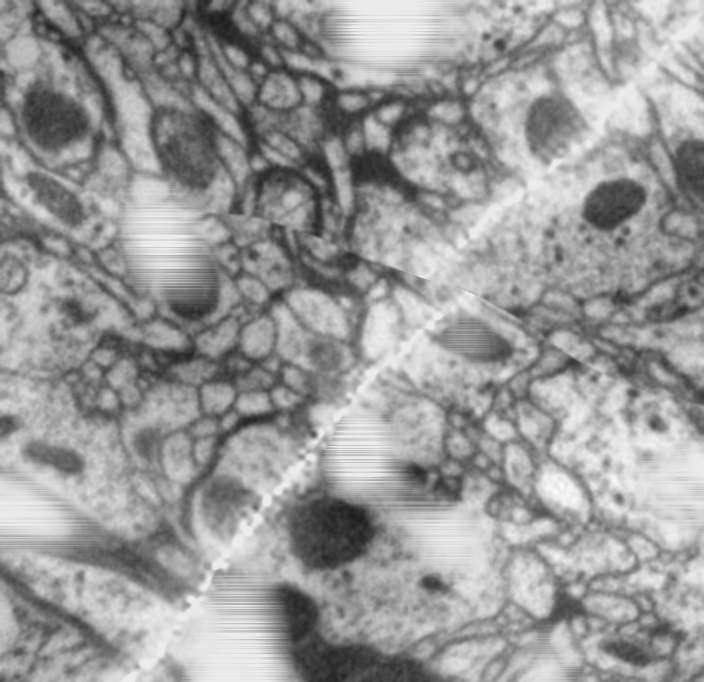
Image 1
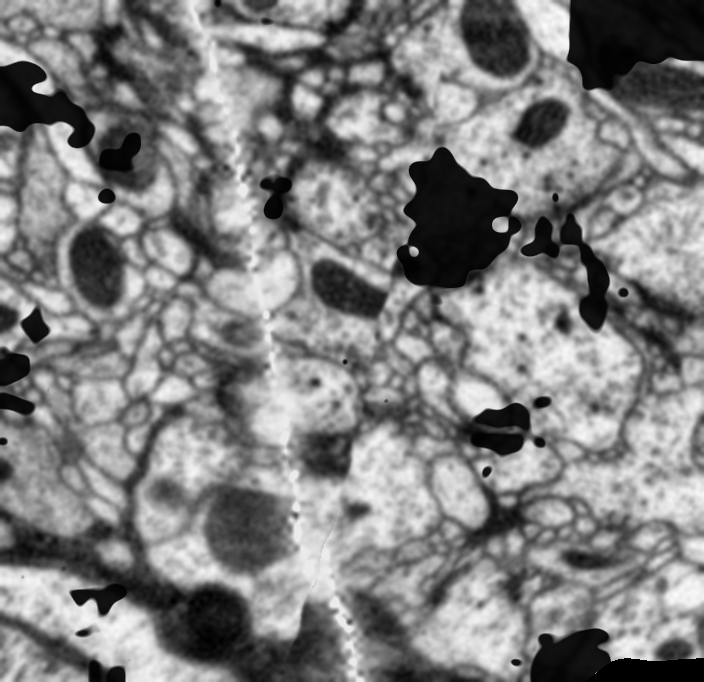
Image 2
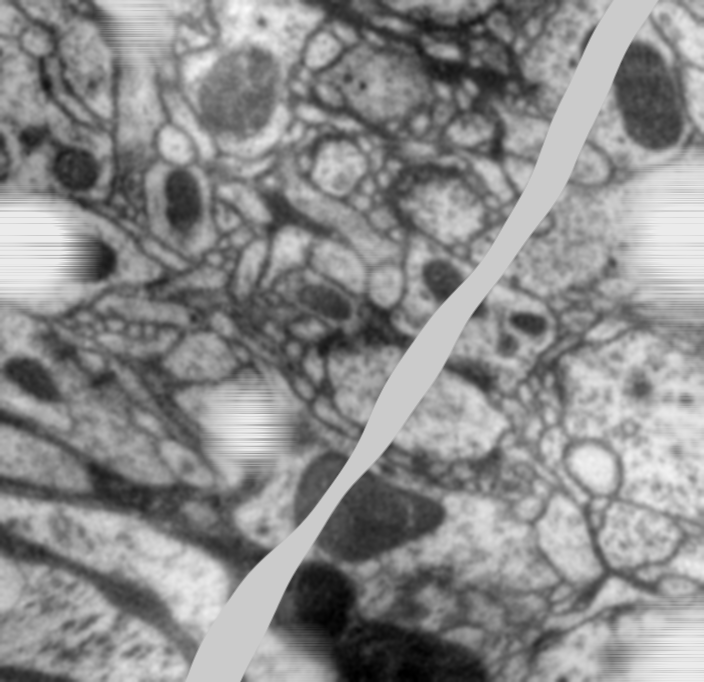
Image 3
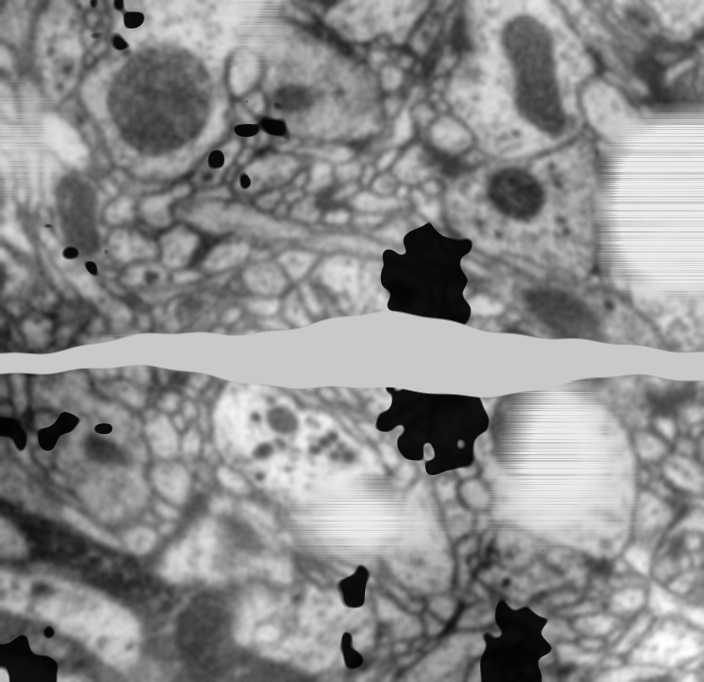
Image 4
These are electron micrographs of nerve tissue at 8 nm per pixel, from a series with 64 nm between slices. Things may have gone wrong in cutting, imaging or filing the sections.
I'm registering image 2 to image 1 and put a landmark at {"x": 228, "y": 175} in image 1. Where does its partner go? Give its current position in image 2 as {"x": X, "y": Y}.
{"x": 171, "y": 175}

